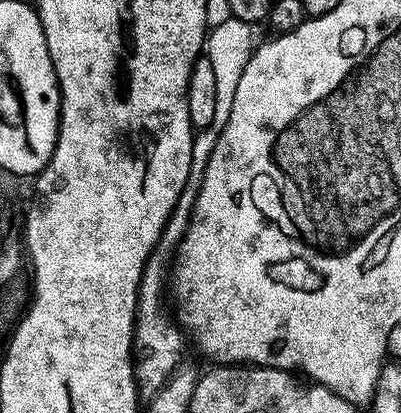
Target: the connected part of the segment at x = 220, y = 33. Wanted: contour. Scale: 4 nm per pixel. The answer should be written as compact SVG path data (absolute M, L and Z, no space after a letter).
M232 16L222 21L222 24L211 28L205 36L204 57L213 66L217 90L214 119L208 127L199 130L193 136L190 175L186 177L186 183L164 224L155 249L148 255L148 264L144 267L144 276L140 279L140 293L136 297L136 326L132 328L132 362L134 364L132 376L136 379L139 394L144 397L157 395L165 383L177 374L176 362L180 359L179 351L184 345L185 336L174 322L173 316L169 312L169 316L164 312L163 295L164 291L166 295L166 276L170 271L170 256L178 248L185 235L185 229L188 228L192 209L202 185L202 177L209 161L209 153L212 152L212 144L216 142L221 129L225 127L230 106L233 104L234 92L238 89L239 78L245 72L245 67L255 50L256 40L254 41L252 31L254 29L251 24Z

